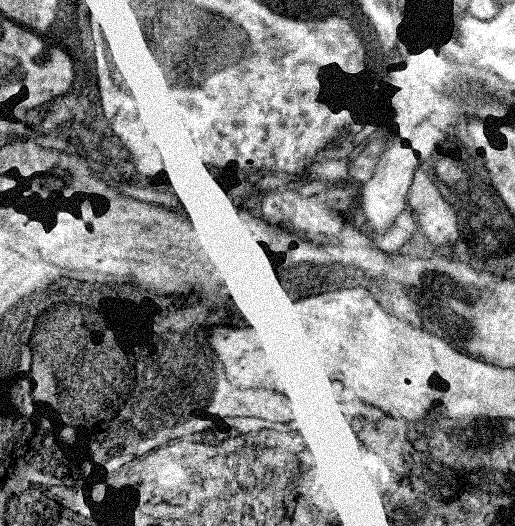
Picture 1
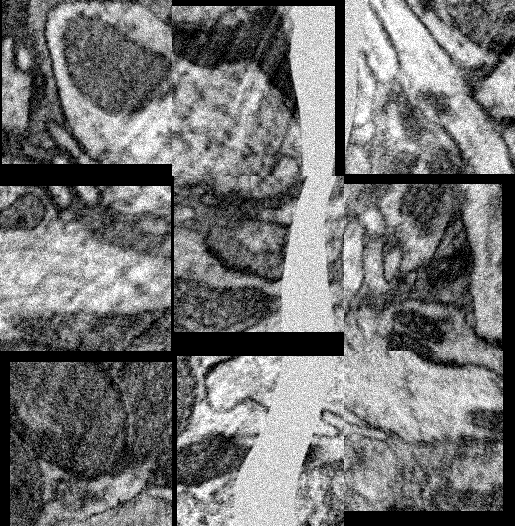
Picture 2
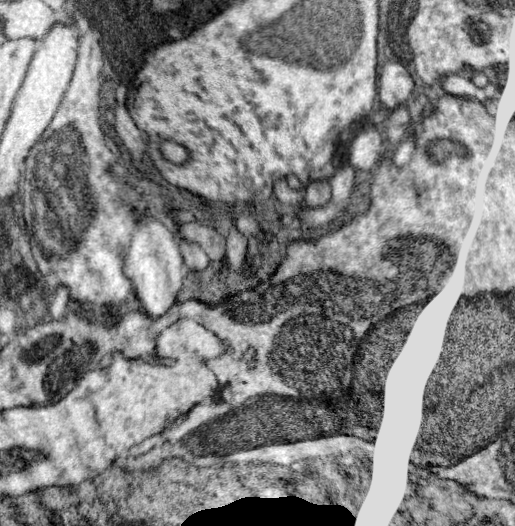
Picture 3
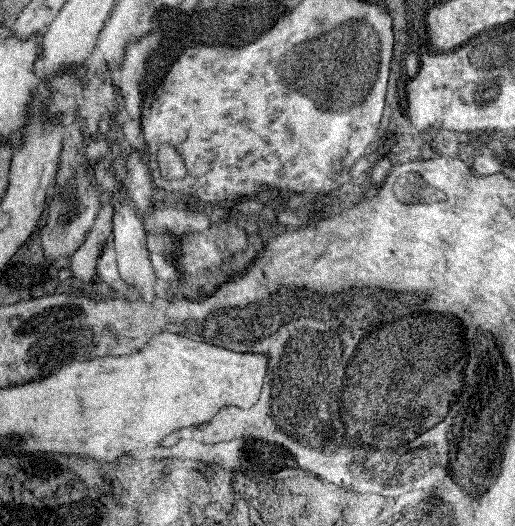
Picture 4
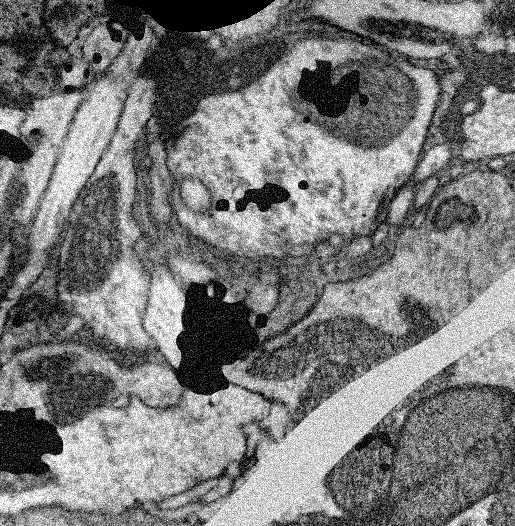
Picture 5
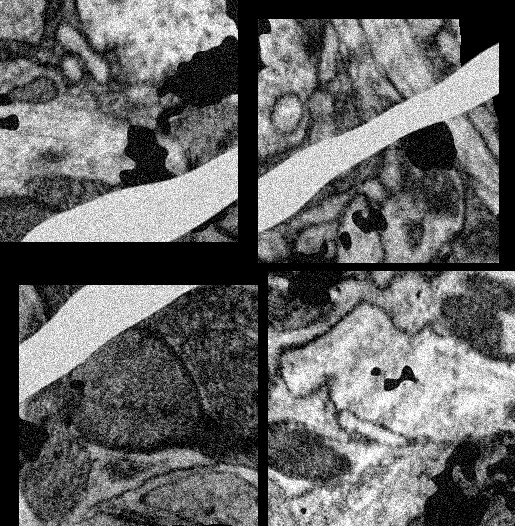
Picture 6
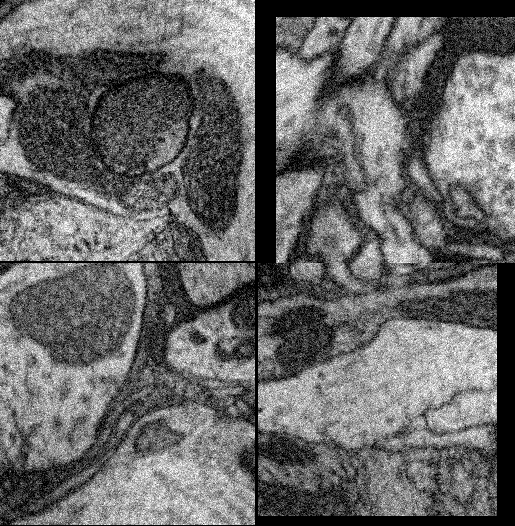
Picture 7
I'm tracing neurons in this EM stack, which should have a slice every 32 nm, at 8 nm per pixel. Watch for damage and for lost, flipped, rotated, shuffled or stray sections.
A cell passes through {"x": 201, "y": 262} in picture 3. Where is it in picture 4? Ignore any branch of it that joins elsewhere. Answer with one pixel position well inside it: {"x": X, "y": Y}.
{"x": 166, "y": 269}

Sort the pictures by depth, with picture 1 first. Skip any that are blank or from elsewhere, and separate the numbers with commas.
1, 7, 4, 2, 6, 5, 3

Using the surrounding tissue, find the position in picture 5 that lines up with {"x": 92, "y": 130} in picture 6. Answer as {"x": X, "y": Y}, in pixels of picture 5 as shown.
{"x": 392, "y": 277}

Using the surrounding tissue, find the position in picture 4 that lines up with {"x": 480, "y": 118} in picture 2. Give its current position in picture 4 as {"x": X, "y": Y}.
{"x": 28, "y": 117}

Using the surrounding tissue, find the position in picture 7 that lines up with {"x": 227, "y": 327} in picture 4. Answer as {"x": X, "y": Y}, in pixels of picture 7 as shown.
{"x": 467, "y": 306}

